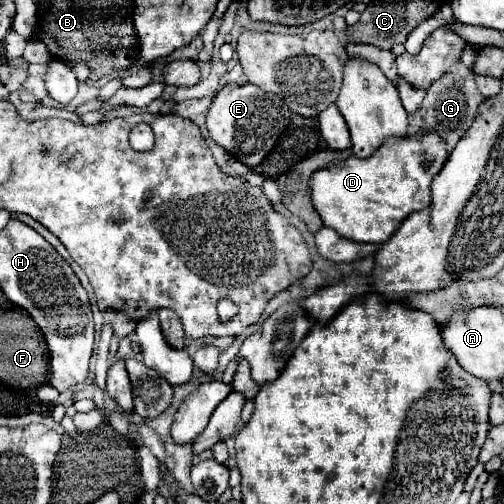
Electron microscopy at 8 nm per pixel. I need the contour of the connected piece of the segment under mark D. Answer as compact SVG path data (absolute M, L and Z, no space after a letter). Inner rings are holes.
M421 131L407 139L387 139L371 159L349 157L317 171L311 179L311 201L323 225L335 229L345 239L383 245L409 213L429 205L431 181L445 161L443 141L431 131Z

